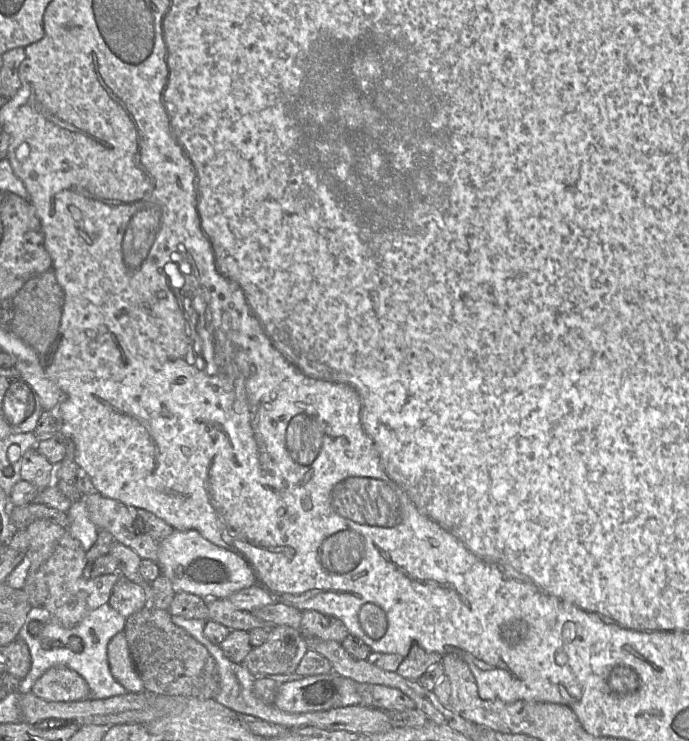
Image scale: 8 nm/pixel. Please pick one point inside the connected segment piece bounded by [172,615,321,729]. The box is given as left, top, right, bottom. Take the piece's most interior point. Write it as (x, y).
(236, 692)

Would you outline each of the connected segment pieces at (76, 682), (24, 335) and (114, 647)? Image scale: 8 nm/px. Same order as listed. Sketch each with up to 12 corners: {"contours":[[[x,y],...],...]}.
{"contours":[[[64,667],[49,668],[33,694],[47,701],[90,699],[86,680]],[[53,268],[11,302],[10,332],[42,363],[57,338],[64,292]],[[124,631],[110,640],[110,672],[129,693],[146,692]]]}

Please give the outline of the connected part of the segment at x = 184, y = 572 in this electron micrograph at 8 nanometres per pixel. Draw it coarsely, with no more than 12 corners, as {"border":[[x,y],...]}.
{"border":[[196,530],[159,542],[177,592],[228,598],[256,584],[239,554]]}

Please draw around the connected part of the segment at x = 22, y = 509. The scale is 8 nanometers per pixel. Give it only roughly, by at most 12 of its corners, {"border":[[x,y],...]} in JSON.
{"border":[[44,504],[10,505],[10,520],[27,530],[36,520],[68,529],[66,512]]}

